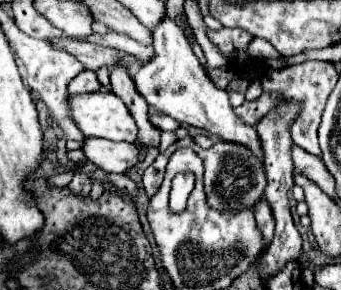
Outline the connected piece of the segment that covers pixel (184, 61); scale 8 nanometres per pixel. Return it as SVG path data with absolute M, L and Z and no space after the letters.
M167 18L167 22L163 22L163 26L155 30L153 48L155 48L155 58L147 62L141 70L137 70L133 76L133 82L139 94L147 100L147 104L159 110L161 114L167 114L179 120L181 124L205 130L213 140L241 144L259 160L263 160L261 140L255 126L247 126L233 112L227 92L213 84L213 80L207 76L199 58L193 54L191 44L183 36L183 30L173 20Z

